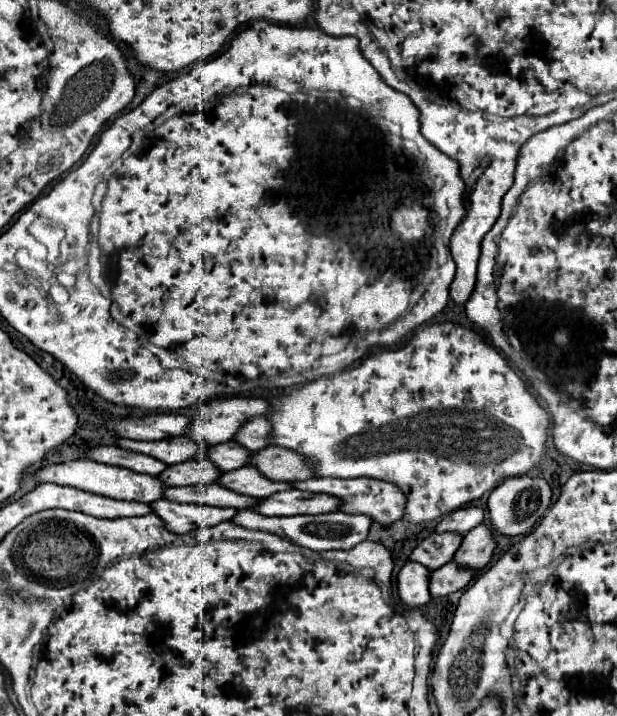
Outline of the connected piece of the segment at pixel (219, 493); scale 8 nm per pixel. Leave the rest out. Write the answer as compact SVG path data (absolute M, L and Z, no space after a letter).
M180 486L180 488L164 488L164 498L172 502L206 504L206 506L230 506L236 510L258 504L256 498L236 494L222 486Z

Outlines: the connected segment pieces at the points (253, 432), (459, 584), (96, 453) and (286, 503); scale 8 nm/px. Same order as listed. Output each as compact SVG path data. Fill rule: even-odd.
M250 418L240 428L240 434L234 438L234 442L240 442L240 446L244 446L246 450L256 452L256 450L262 450L268 446L270 432L272 432L272 428L266 418Z
M448 562L448 566L442 566L440 570L430 572L430 594L434 598L442 598L452 592L458 592L466 588L474 576L476 572L462 570L458 564Z
M94 446L86 452L86 456L94 462L112 464L112 466L128 468L128 470L134 470L140 474L152 474L152 476L158 476L166 468L166 464L156 462L156 458L138 454L138 452L130 452L130 450L122 450L118 446Z
M282 490L280 494L272 494L260 500L260 506L254 506L256 512L264 516L296 516L300 514L324 514L338 510L334 496L302 492L302 490Z

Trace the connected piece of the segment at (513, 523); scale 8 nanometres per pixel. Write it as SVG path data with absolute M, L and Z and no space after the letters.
M530 476L508 478L500 486L496 486L488 498L488 514L494 530L498 530L504 536L528 534L536 526L536 522L546 514L550 506L550 498L552 498L552 490L542 478L530 478Z

